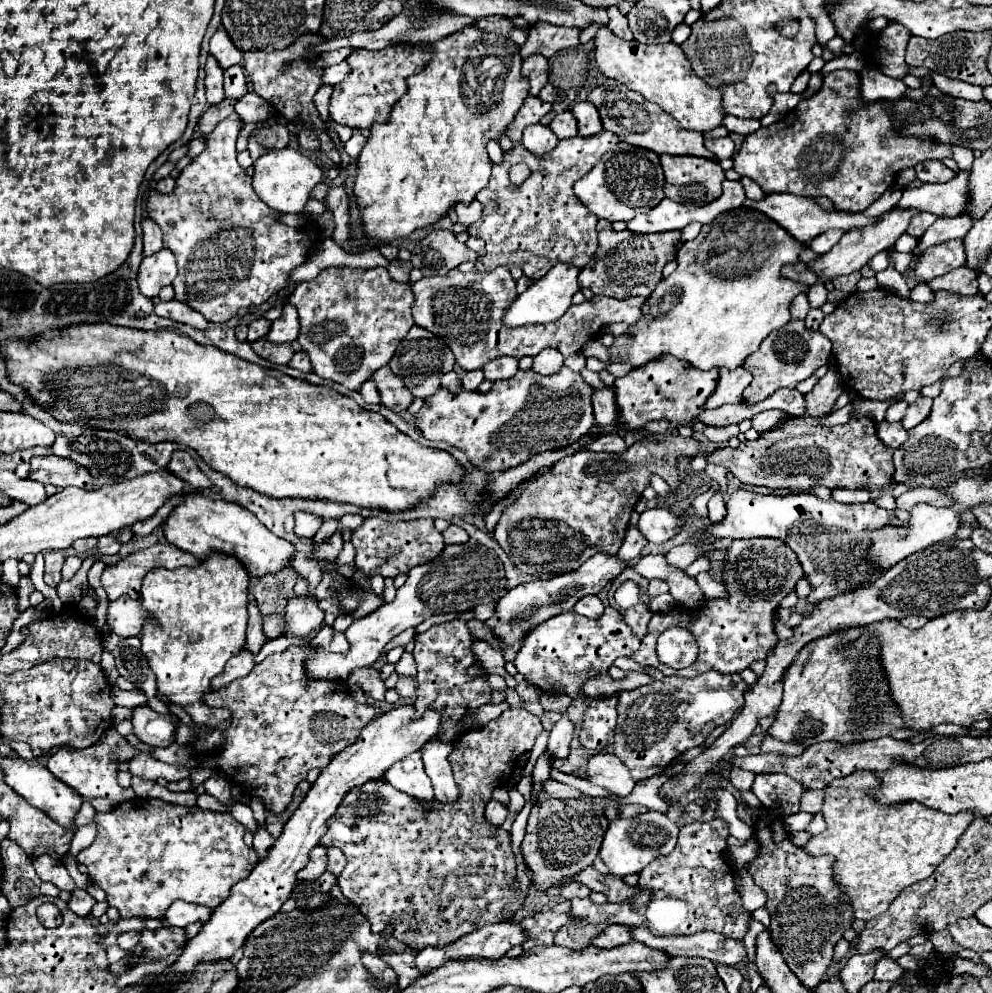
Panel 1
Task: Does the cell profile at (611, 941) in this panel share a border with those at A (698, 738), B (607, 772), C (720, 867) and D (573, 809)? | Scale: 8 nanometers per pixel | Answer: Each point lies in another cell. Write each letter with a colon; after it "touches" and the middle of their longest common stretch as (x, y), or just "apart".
A: apart
B: apart
C: touches (607, 926)
D: apart

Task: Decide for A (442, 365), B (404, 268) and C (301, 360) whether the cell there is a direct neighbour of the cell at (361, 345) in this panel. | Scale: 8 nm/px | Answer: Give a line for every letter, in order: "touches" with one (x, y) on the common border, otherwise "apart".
A: touches (399, 344)
B: touches (393, 278)
C: touches (309, 359)

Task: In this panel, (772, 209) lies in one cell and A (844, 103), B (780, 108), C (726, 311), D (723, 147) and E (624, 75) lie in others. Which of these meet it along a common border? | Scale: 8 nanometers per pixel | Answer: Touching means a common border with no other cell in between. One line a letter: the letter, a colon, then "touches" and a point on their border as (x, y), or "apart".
A: touches (790, 193)
B: apart
C: touches (775, 222)
D: apart
E: apart

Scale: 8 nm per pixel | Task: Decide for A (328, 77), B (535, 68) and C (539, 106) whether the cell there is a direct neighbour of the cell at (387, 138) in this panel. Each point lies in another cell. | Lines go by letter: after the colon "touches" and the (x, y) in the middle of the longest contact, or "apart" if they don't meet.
A: apart
B: touches (524, 77)
C: touches (516, 112)

